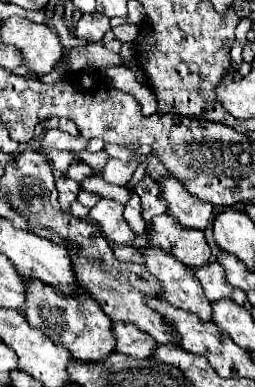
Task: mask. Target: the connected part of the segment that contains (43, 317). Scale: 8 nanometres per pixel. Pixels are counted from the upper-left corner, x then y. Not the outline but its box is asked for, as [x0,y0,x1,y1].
[23,279,115,361]

